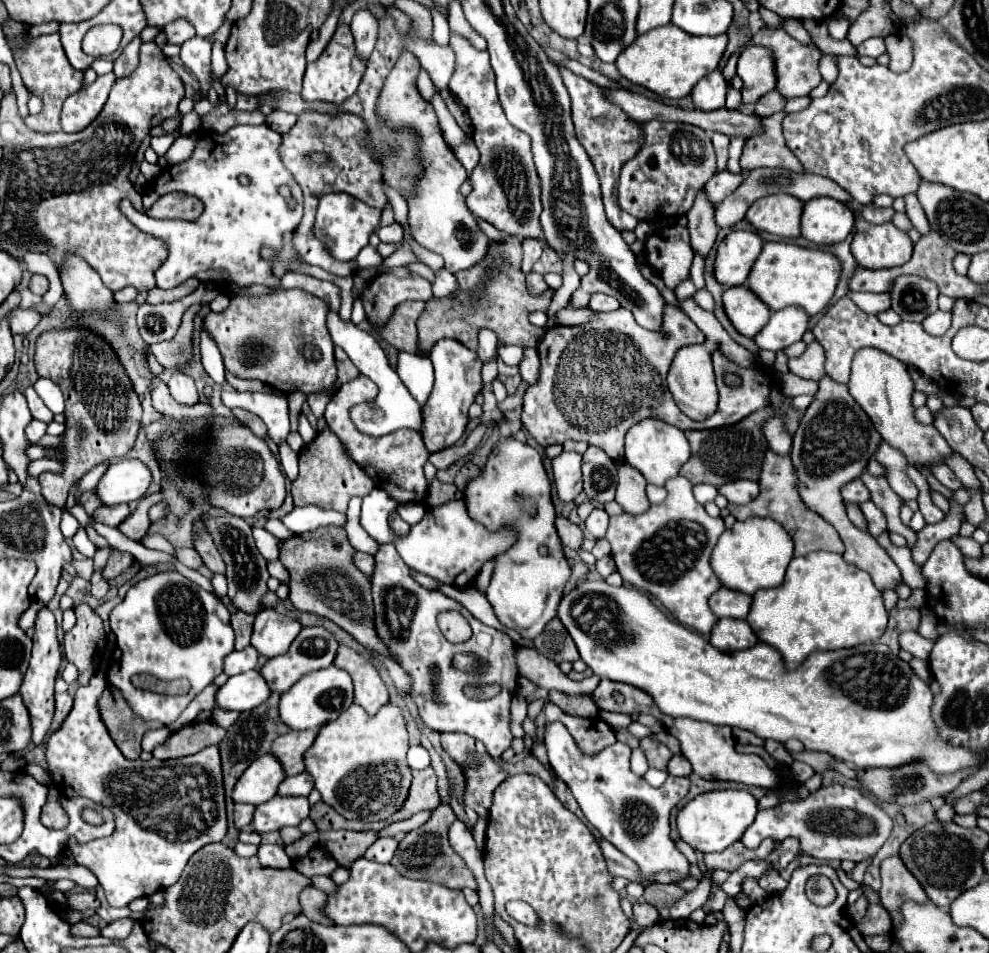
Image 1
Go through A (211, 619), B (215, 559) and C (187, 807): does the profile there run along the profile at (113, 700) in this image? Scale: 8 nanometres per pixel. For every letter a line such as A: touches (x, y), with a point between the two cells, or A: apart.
A: touches (129, 706)
B: apart
C: touches (108, 731)

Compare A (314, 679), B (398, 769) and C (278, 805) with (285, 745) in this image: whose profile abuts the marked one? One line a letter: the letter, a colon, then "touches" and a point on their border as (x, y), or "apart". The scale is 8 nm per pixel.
A: touches (302, 729)
B: touches (306, 750)
C: apart

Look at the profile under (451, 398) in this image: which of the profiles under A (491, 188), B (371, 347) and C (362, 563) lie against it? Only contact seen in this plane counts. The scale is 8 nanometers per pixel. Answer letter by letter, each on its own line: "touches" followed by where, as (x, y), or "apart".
A: apart
B: touches (421, 418)
C: apart

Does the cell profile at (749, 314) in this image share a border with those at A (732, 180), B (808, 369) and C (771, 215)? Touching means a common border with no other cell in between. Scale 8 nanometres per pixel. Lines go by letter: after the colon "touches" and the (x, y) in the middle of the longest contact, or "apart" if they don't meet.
A: apart
B: apart
C: apart

